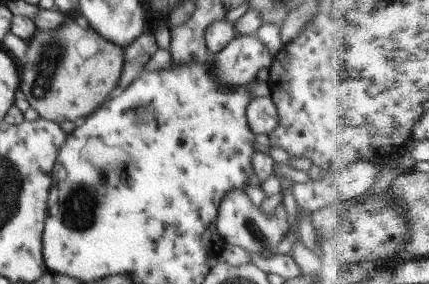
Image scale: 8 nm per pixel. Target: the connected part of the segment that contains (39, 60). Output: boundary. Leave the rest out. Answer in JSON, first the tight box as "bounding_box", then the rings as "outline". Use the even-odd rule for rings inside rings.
{"bounding_box":[23,17,124,124],"outline":[[[75,17],[55,31],[37,30],[27,41],[27,63],[23,67],[23,93],[41,118],[55,123],[78,124],[97,110],[117,87],[124,64],[124,52],[99,37],[94,29],[83,29]]]}

